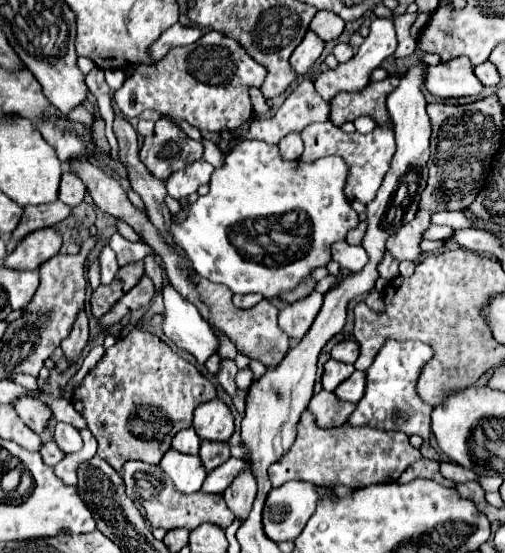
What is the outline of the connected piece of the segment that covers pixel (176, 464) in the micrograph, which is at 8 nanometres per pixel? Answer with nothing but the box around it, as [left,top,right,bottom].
[160,449,206,493]

